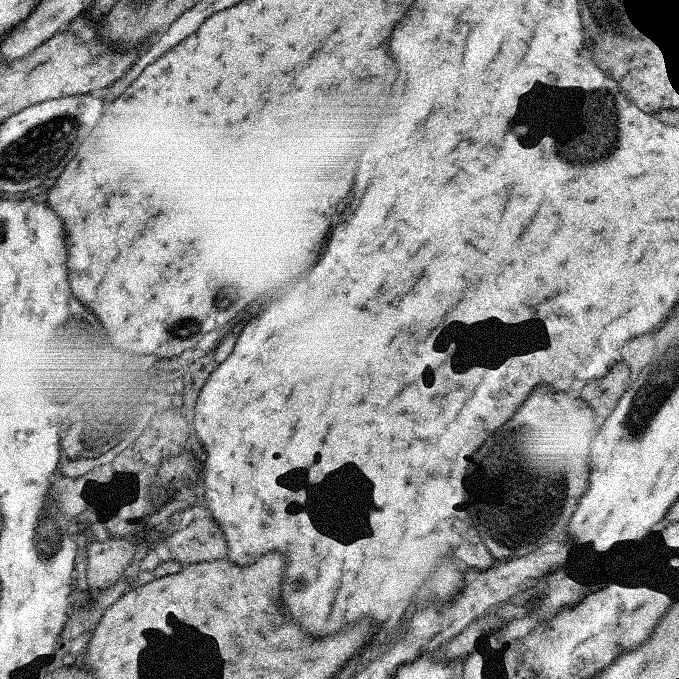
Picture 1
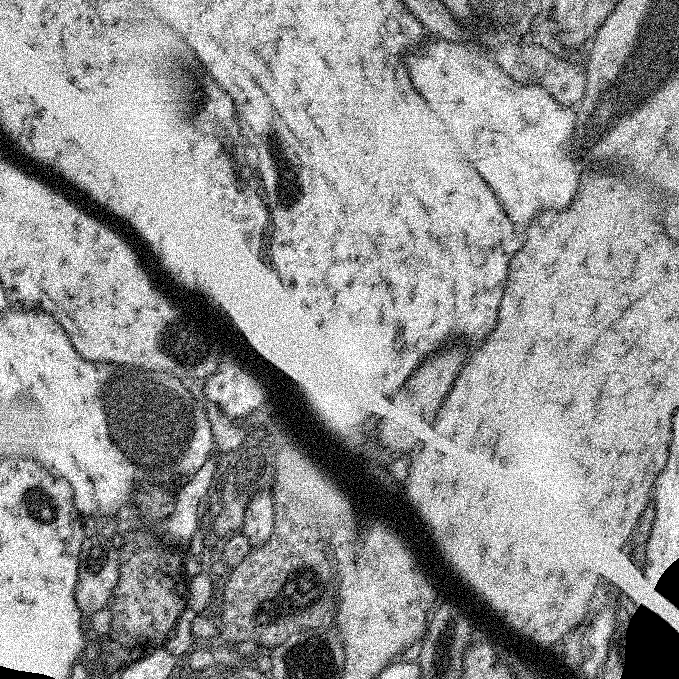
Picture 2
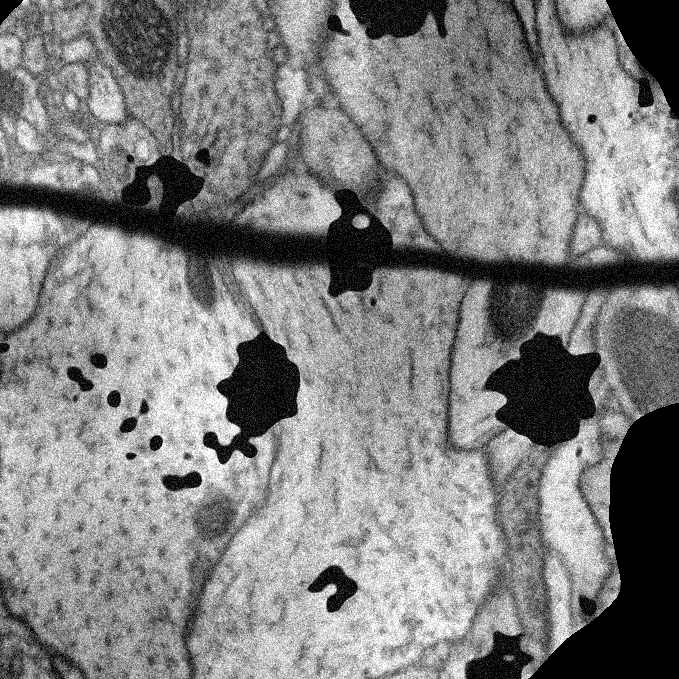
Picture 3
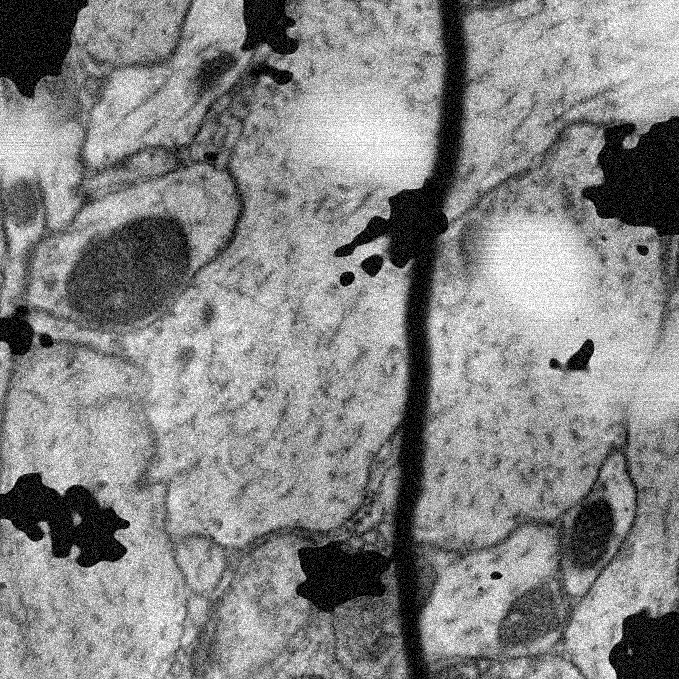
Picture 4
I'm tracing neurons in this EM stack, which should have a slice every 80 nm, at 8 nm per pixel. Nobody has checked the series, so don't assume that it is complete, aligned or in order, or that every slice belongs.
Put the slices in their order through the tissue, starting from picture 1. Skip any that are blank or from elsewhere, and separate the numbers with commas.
1, 4, 3, 2

